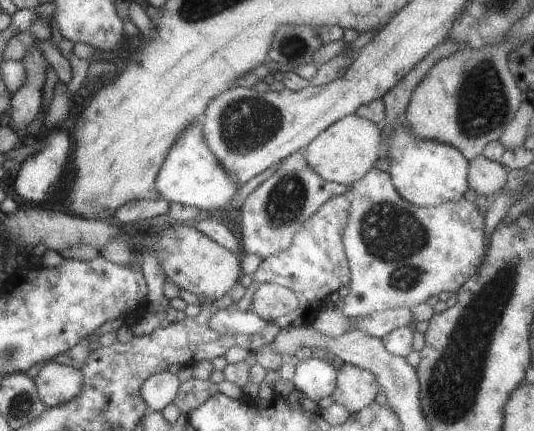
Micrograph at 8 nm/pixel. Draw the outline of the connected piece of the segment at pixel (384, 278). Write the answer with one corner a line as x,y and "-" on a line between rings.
370,168
343,194
349,201
342,240
349,269
349,292
341,300
342,315
364,317
382,310
413,308
441,291
455,293
481,264
486,249
483,218
474,203
463,197
435,206
417,206
400,197
390,176
376,168

